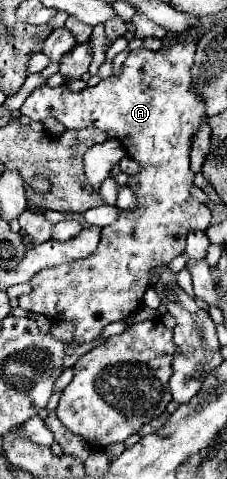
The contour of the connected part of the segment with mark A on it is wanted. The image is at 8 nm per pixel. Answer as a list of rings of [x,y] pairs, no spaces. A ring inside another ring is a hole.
[[[181,40],[171,46],[165,46],[157,52],[139,48],[131,50],[127,60],[121,66],[121,74],[113,74],[101,80],[95,88],[85,88],[83,92],[73,92],[65,84],[59,88],[41,86],[37,88],[21,106],[21,114],[35,120],[45,122],[47,118],[55,118],[67,130],[83,130],[95,126],[103,132],[115,132],[115,138],[125,148],[127,156],[139,162],[141,172],[129,176],[129,186],[137,194],[137,210],[135,212],[119,212],[119,218],[105,226],[101,232],[101,240],[97,250],[83,260],[73,260],[67,264],[59,264],[53,268],[45,268],[31,278],[33,290],[27,296],[19,296],[19,306],[23,310],[31,310],[43,314],[51,320],[75,320],[75,342],[91,342],[97,338],[103,326],[111,322],[123,320],[127,314],[135,312],[143,304],[143,292],[149,286],[149,272],[159,262],[169,264],[175,256],[185,250],[185,234],[189,230],[205,230],[211,220],[211,210],[191,198],[193,188],[193,172],[189,168],[189,150],[193,136],[205,122],[205,102],[191,88],[191,68],[197,44],[193,40]]]

